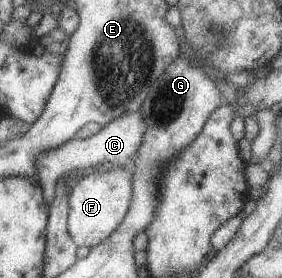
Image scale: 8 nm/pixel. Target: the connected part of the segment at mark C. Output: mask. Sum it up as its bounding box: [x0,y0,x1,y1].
[33,110,144,206]

